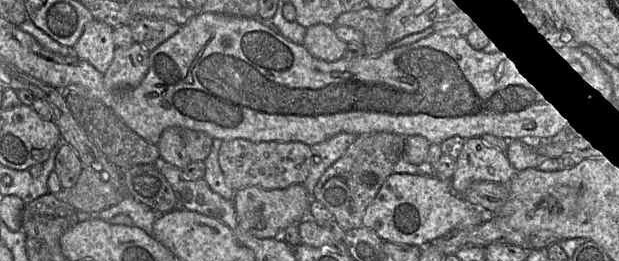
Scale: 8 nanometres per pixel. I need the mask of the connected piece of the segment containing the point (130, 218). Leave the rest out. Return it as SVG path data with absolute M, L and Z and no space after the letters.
M124 196L118 204L94 214L96 218L114 225L136 226L151 236L154 235L153 224L158 215L157 212L138 202L132 196Z

